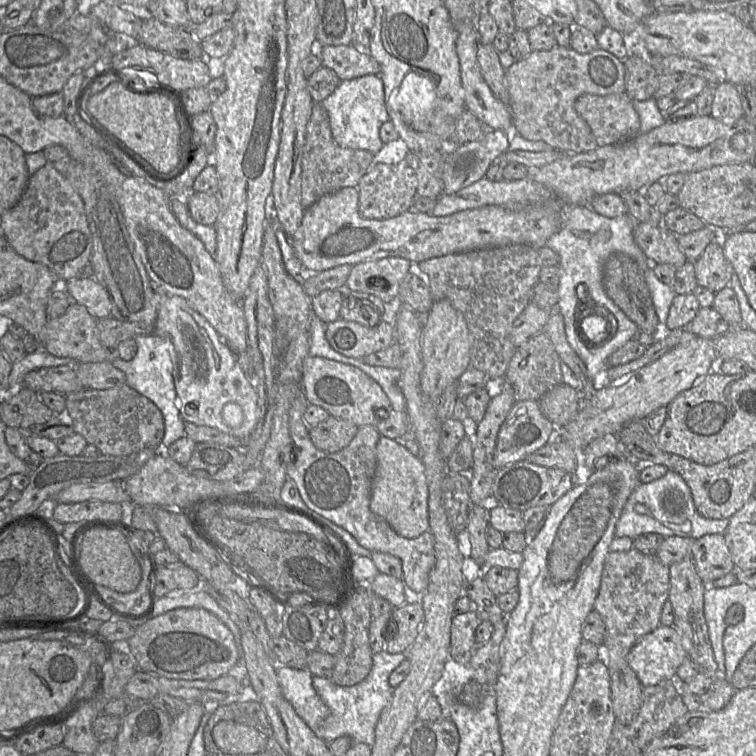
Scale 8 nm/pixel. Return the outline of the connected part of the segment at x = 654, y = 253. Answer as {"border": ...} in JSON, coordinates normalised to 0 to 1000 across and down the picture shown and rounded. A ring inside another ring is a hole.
{"border":[[[843,294],[837,313],[862,351],[886,349],[899,354],[910,345],[898,328],[897,312],[877,298],[865,299],[858,295]]]}

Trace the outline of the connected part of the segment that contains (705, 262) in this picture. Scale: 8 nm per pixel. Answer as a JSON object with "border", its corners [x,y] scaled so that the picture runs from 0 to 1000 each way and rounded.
{"border":[[[954,313],[939,321],[917,348],[925,378],[943,388],[964,380],[971,354],[958,337]]]}

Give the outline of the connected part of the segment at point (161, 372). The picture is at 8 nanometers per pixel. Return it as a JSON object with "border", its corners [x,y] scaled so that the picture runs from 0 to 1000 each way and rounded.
{"border":[[[201,440],[177,447],[181,456],[180,470],[172,478],[152,472],[148,483],[160,489],[167,497],[167,508],[201,530],[213,544],[217,554],[216,595],[245,575],[243,556],[235,540],[234,521],[229,503],[229,478],[226,455],[217,447]]]}

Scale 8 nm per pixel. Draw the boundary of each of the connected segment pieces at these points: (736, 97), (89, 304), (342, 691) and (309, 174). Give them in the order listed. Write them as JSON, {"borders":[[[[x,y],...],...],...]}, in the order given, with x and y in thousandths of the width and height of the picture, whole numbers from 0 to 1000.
{"borders":[[[[952,107],[944,114],[940,153],[954,160],[972,160],[984,153],[979,126],[971,111]]],[[[102,366],[83,374],[95,401],[112,405],[128,422],[147,418],[144,389],[124,366]]],[[[507,860],[492,868],[492,885],[478,902],[466,907],[448,907],[434,897],[414,894],[413,905],[435,938],[435,944],[417,972],[431,981],[438,981],[451,974],[462,974],[468,983],[483,983],[493,988],[496,981],[496,962],[504,943],[516,931],[521,910],[515,905],[519,888],[537,870],[537,864],[516,865]]],[[[415,136],[406,164],[399,205],[398,270],[409,276],[425,261],[459,247],[472,247],[478,235],[495,218],[495,205],[485,198],[452,194],[439,180],[437,157],[425,136]]]]}

